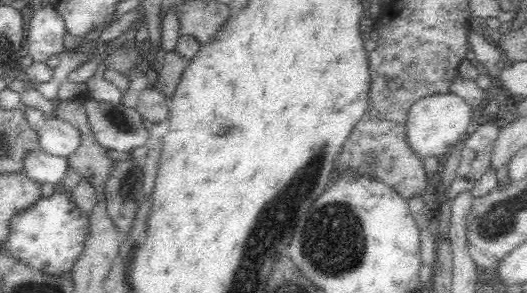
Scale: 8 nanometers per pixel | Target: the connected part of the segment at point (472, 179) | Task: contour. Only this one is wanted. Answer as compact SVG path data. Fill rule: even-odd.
M495 123L478 125L464 139L460 164L446 195L451 200L462 191L471 191L488 175L495 140L501 129Z

